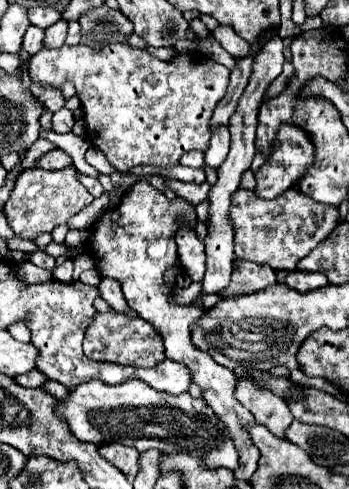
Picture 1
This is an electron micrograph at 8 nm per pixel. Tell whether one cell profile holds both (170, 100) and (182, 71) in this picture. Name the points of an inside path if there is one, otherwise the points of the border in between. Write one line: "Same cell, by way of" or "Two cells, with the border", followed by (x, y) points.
Same cell, by way of (173, 98)

